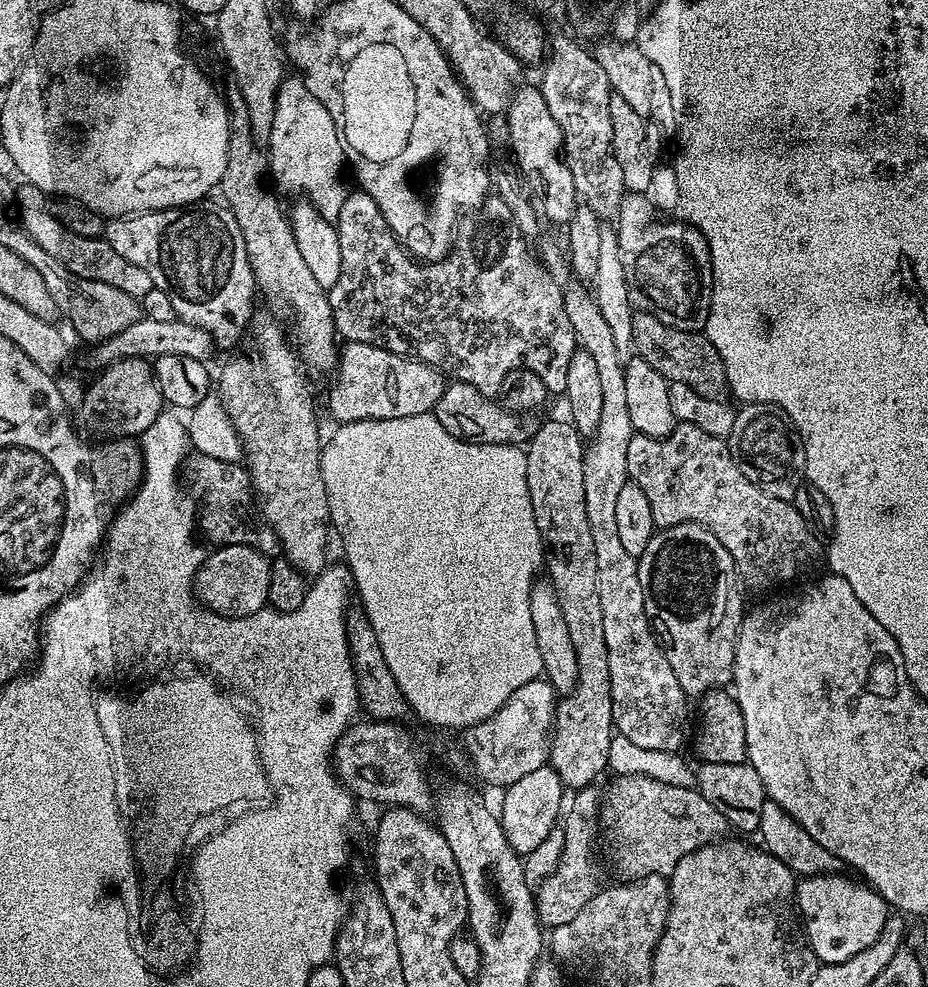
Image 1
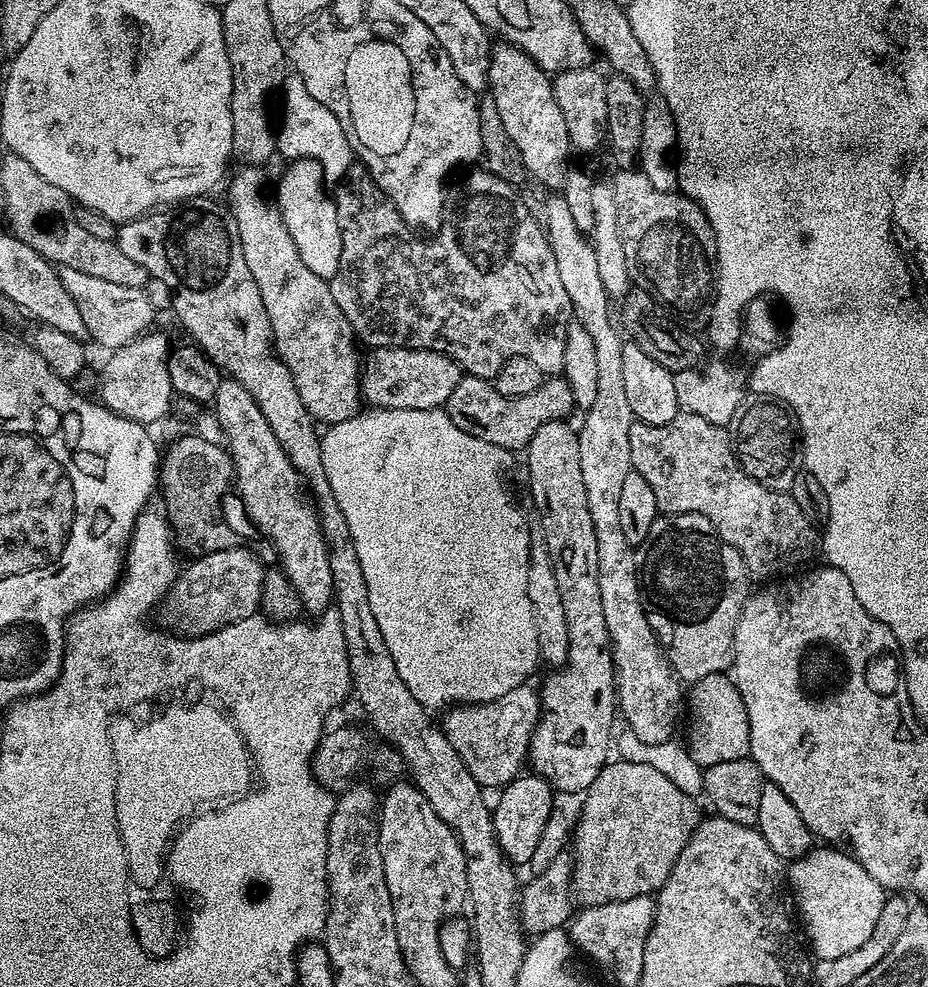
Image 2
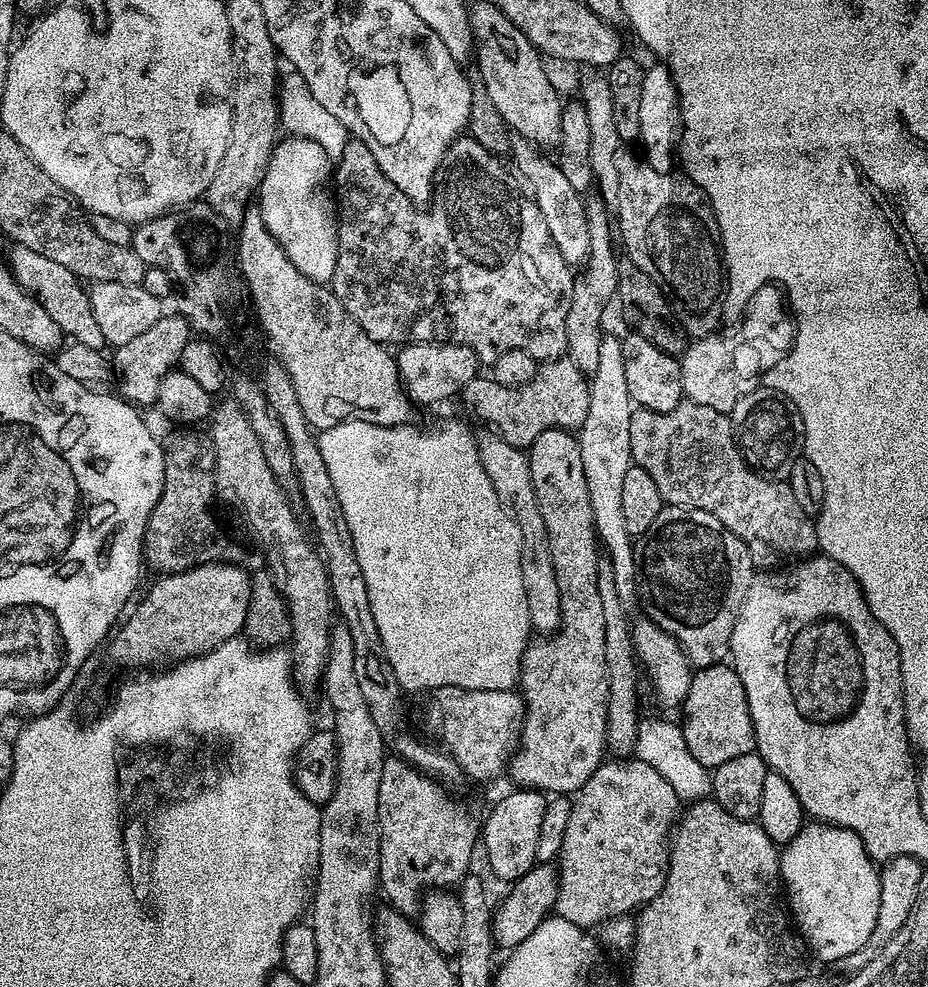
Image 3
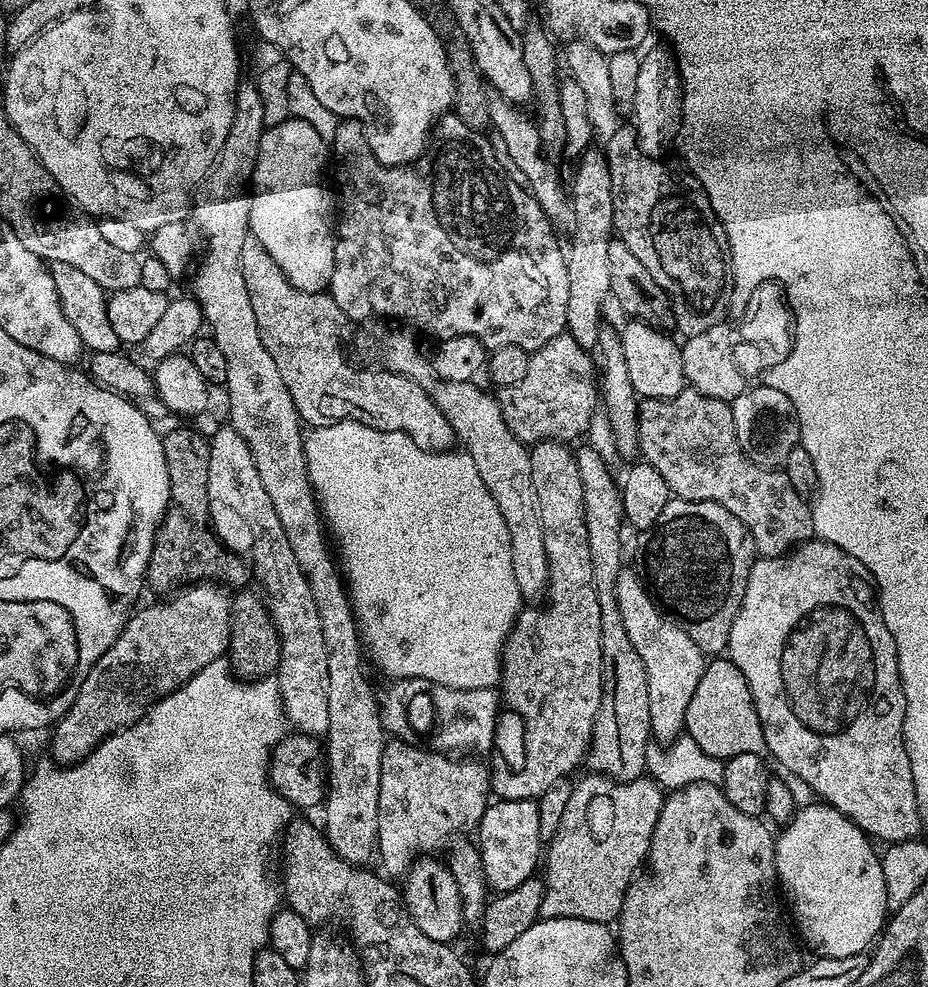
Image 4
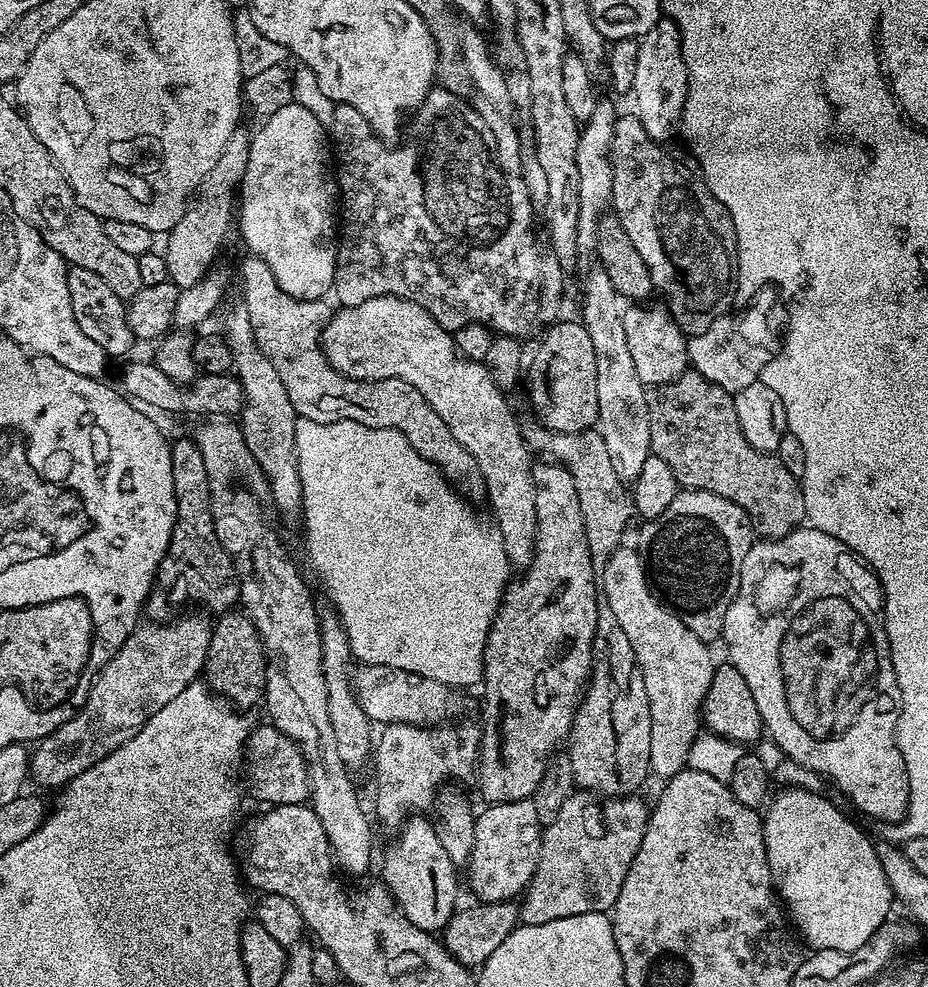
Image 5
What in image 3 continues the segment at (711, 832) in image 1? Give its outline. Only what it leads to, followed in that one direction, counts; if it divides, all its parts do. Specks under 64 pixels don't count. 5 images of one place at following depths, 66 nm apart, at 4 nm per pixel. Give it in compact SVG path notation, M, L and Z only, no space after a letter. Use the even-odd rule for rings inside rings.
M637 758L612 759L616 760L601 762L575 793L570 822L566 822L566 834L562 834L562 850L558 857L560 889L554 912L580 928L591 929L592 924L600 926L615 917L635 913L660 893L668 877L668 839L682 808L673 786L653 766Z

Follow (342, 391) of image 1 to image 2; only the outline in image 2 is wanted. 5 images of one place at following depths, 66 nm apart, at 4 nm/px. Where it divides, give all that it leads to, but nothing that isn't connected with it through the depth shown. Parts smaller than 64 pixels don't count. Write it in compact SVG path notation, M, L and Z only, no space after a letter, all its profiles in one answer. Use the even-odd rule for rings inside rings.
M378 348L375 349L371 353L372 357L367 357L366 363L362 368L362 388L366 393L366 400L370 403L369 405L375 406L380 410L387 410L390 408L401 408L402 410L422 410L426 414L431 413L434 408L444 408L448 403L448 399L450 398L450 394L454 394L454 386L458 386L458 382L460 381L462 375L462 369L460 364L453 360L452 357L447 356L446 354L442 354L441 352L431 352L430 350L426 350L425 348Z

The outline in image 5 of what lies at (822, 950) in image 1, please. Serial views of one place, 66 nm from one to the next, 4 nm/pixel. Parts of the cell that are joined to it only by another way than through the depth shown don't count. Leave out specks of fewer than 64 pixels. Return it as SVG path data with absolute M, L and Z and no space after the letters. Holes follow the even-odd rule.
M784 788L780 793L771 797L770 803L767 805L768 813L763 813L764 821L764 841L766 842L766 858L770 862L770 874L775 891L778 893L779 899L782 901L783 907L786 909L787 915L790 917L791 923L794 925L795 931L802 937L803 943L809 944L812 950L838 950L840 952L852 951L858 949L869 942L871 936L876 930L883 926L884 922L889 919L888 911L894 907L894 899L890 882L886 880L885 871L875 853L873 837L868 837L858 825L852 820L847 820L830 801L824 796L819 796L816 792L811 792L808 788Z

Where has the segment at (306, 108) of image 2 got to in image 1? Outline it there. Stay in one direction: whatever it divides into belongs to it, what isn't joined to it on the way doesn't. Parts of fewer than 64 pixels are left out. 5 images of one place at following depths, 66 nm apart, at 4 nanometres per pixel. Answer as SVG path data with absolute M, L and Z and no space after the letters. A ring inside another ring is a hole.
M299 74L285 75L280 83L274 126L266 142L266 155L271 179L281 193L284 191L296 196L292 198L303 197L316 207L322 218L336 221L342 210L342 202L346 202L350 191L349 185L344 185L346 149L342 132L336 120L330 118L326 106L322 106L322 102L318 102L318 98L306 90L304 77Z

